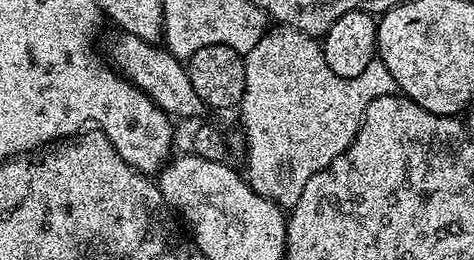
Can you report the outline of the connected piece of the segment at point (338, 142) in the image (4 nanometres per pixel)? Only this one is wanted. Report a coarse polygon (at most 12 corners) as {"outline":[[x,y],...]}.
{"outline":[[283,24],[243,55],[250,188],[290,212],[397,93]]}

